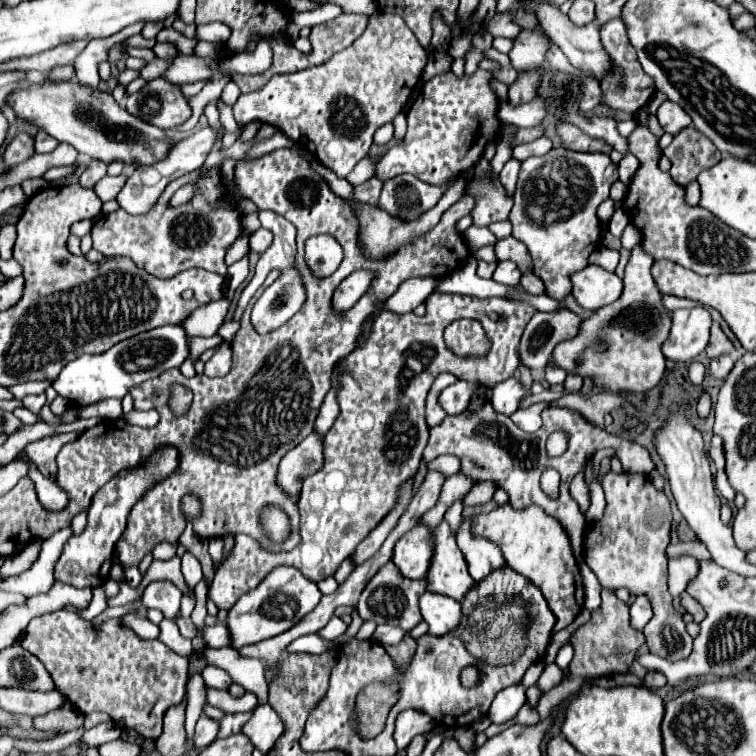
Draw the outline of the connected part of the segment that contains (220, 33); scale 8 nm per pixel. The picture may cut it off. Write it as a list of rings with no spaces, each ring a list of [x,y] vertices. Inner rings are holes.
[[[208,23],[196,27],[196,41],[212,41],[212,43],[224,43],[230,37],[230,29],[224,23]]]

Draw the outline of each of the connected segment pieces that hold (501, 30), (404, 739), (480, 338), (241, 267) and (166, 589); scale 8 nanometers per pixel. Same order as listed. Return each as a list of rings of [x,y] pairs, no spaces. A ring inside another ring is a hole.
[[[496,13],[494,19],[490,19],[486,31],[492,35],[492,37],[512,37],[512,35],[518,35],[522,29],[512,23],[512,15],[510,13]]]
[[[402,711],[396,719],[396,731],[394,731],[394,739],[398,749],[406,749],[408,743],[420,735],[420,733],[428,733],[430,729],[434,729],[432,717],[424,715],[422,711]]]
[[[475,319],[452,322],[444,330],[444,340],[456,355],[484,355],[488,351],[484,329]]]
[[[244,255],[238,263],[228,267],[228,295],[232,297],[236,287],[248,277],[248,255]]]
[[[156,581],[146,587],[142,603],[146,607],[160,609],[164,613],[164,617],[172,619],[172,617],[176,617],[176,613],[180,609],[180,599],[182,599],[182,593],[178,591],[178,587],[174,587],[174,583]]]

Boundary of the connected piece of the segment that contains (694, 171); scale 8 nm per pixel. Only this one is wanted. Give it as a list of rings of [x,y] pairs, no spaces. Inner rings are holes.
[[[692,127],[680,131],[664,149],[664,155],[672,161],[668,173],[678,185],[688,185],[698,177],[700,171],[712,167],[722,159],[720,151],[712,147],[712,141]]]

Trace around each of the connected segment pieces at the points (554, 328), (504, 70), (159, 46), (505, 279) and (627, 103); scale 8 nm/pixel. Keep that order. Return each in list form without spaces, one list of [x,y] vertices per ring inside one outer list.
[[[558,309],[552,313],[536,313],[524,329],[518,355],[530,369],[544,369],[550,361],[554,347],[560,341],[574,339],[580,331],[580,317],[570,309]]]
[[[491,48],[485,52],[485,58],[492,58],[502,65],[497,72],[493,72],[495,79],[502,81],[507,86],[510,86],[517,79],[518,73],[511,66],[510,59],[507,54],[500,53],[499,51]]]
[[[156,43],[156,45],[152,47],[152,51],[154,51],[154,55],[156,55],[156,57],[164,57],[164,59],[178,55],[176,47],[174,47],[174,45],[170,45],[170,43]]]
[[[500,261],[492,279],[498,281],[498,283],[504,283],[504,285],[518,285],[520,277],[522,277],[522,273],[516,267],[516,263],[512,263],[512,261]]]
[[[612,19],[608,23],[602,23],[602,25],[598,25],[598,29],[600,29],[602,47],[612,61],[610,73],[604,75],[604,79],[600,81],[600,89],[602,89],[602,101],[600,103],[614,109],[614,111],[626,111],[626,113],[636,115],[636,111],[640,111],[646,105],[646,101],[656,93],[654,79],[642,71],[640,61],[636,59],[636,51],[626,37],[626,27],[624,27],[622,19]]]

